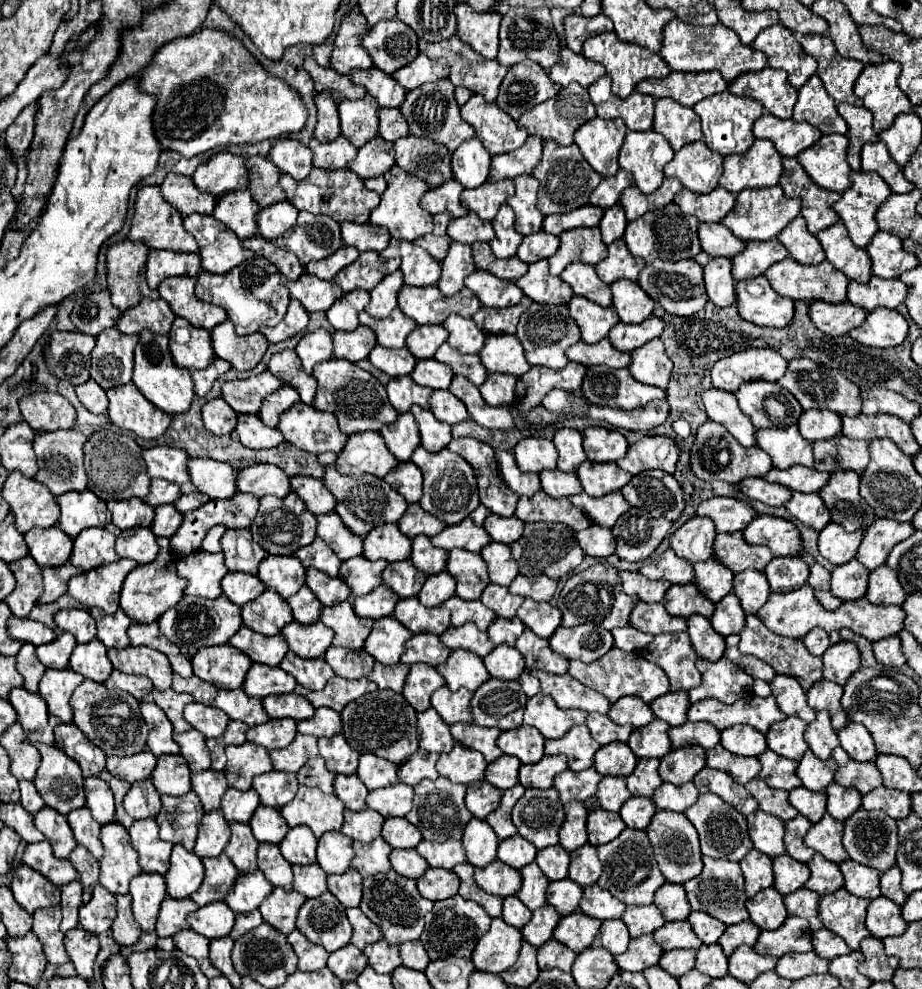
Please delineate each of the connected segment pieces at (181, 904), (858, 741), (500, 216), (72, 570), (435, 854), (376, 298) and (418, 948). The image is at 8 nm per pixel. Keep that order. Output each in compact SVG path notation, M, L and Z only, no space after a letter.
M167 898L161 902L161 910L155 922L155 932L157 936L173 936L181 930L187 928L187 916L191 912L195 912L199 906L195 902L191 902L191 898L183 898L183 900L175 900L175 898Z
M847 722L841 730L837 730L837 738L839 738L841 748L843 748L853 760L867 762L867 760L873 760L873 758L877 756L873 738L871 738L869 730L863 728L861 724Z
M503 204L497 212L497 216L491 220L491 224L495 228L495 238L489 242L493 254L497 258L515 256L523 236L513 228L513 210L507 204Z
M65 562L63 566L45 566L43 568L43 584L45 590L39 598L41 604L47 602L55 602L61 594L67 592L67 582L71 576L77 576L81 570L77 566L73 566L71 562Z
M421 840L415 848L431 868L453 870L453 866L465 862L465 850L461 840L445 840L445 842L429 842Z
M393 272L371 290L371 302L365 312L373 318L387 318L397 308L397 292L403 286L403 274Z
M413 940L413 942L405 942L401 944L401 960L403 960L403 966L407 968L413 968L413 970L425 970L427 964L429 964L429 956L423 948L423 944L419 940Z

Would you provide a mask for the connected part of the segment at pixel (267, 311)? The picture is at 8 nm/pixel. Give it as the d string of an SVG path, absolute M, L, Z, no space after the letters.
M255 256L249 262L243 262L229 270L229 274L209 274L201 272L197 276L197 286L195 286L195 296L203 302L221 306L229 320L235 324L235 332L239 336L247 336L257 332L263 324L275 326L277 322L283 320L287 306L289 306L289 290L281 282L279 270L263 256Z

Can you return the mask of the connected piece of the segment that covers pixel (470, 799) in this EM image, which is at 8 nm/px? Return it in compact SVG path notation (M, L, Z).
M485 780L479 782L471 782L467 784L467 796L465 796L465 806L467 810L475 816L475 818L485 818L487 814L491 814L499 802L501 802L501 790L491 786Z

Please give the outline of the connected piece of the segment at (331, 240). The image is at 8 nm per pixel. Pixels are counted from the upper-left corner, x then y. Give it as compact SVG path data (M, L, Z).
M301 212L297 224L285 238L285 250L293 252L301 266L331 256L341 246L339 224L329 216Z

